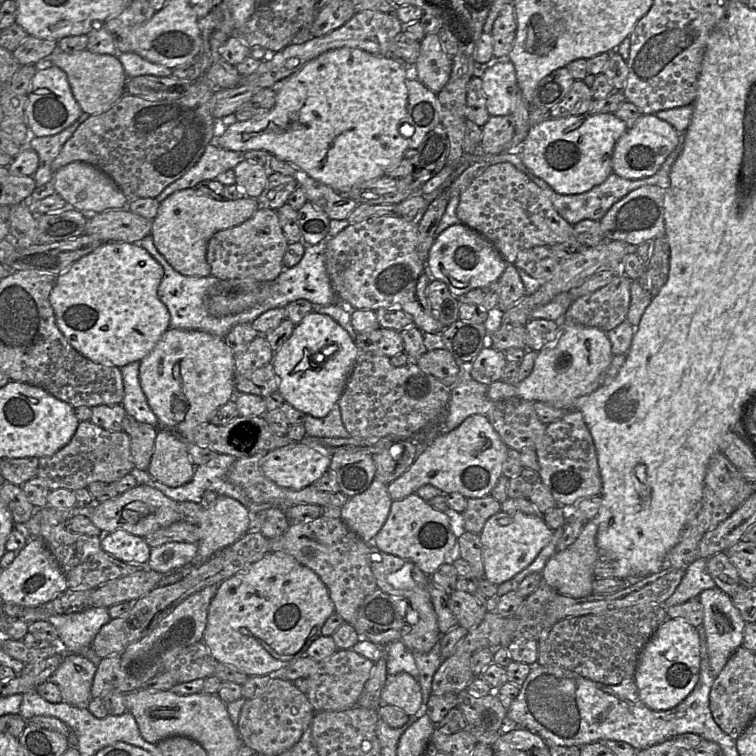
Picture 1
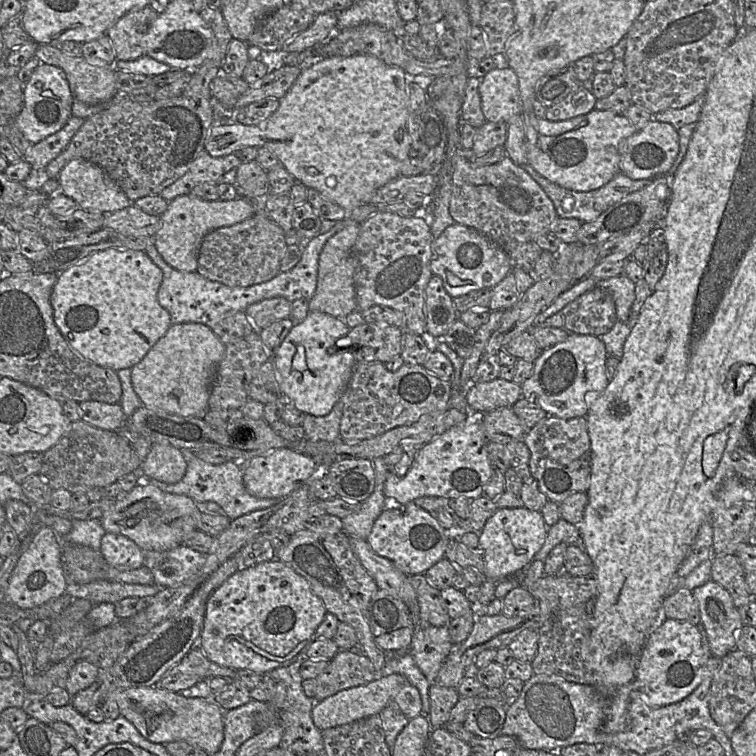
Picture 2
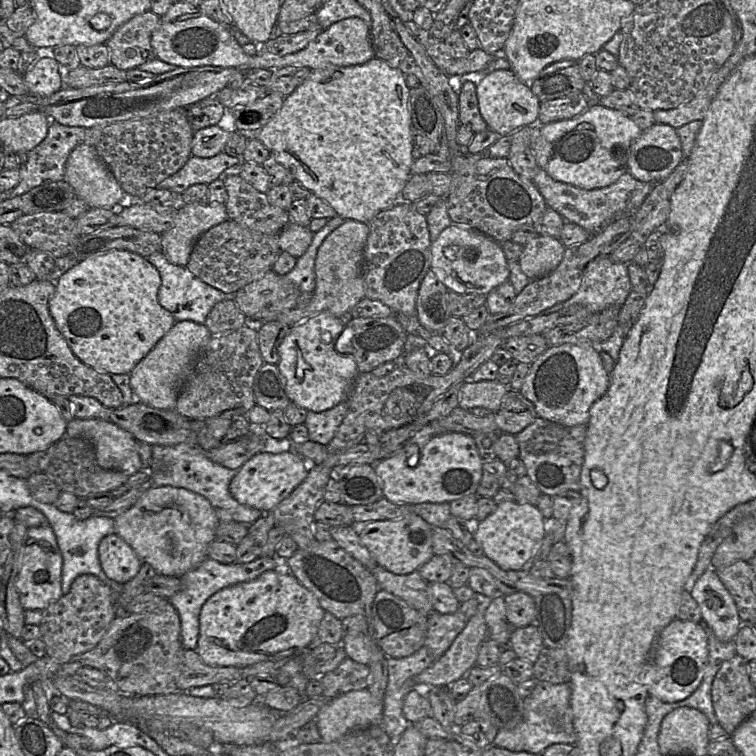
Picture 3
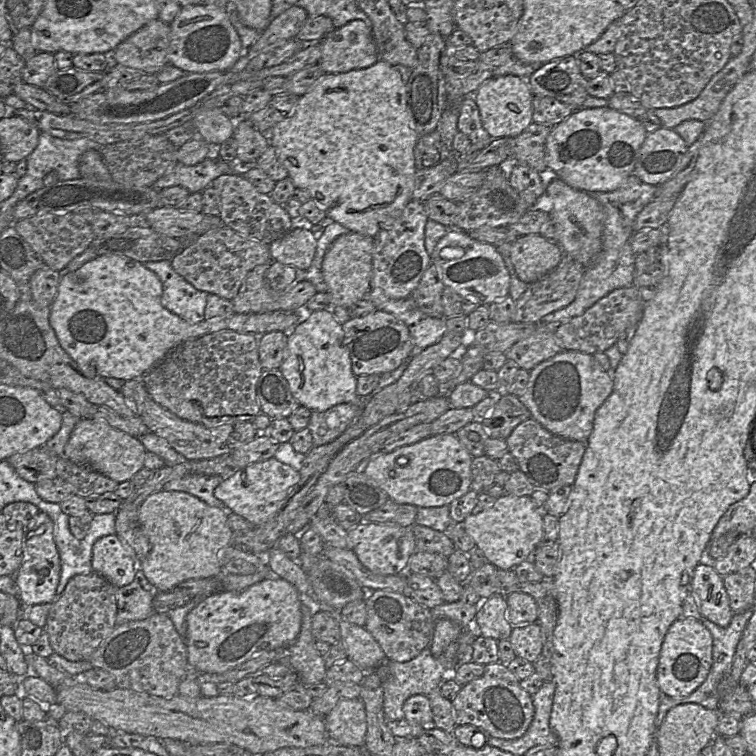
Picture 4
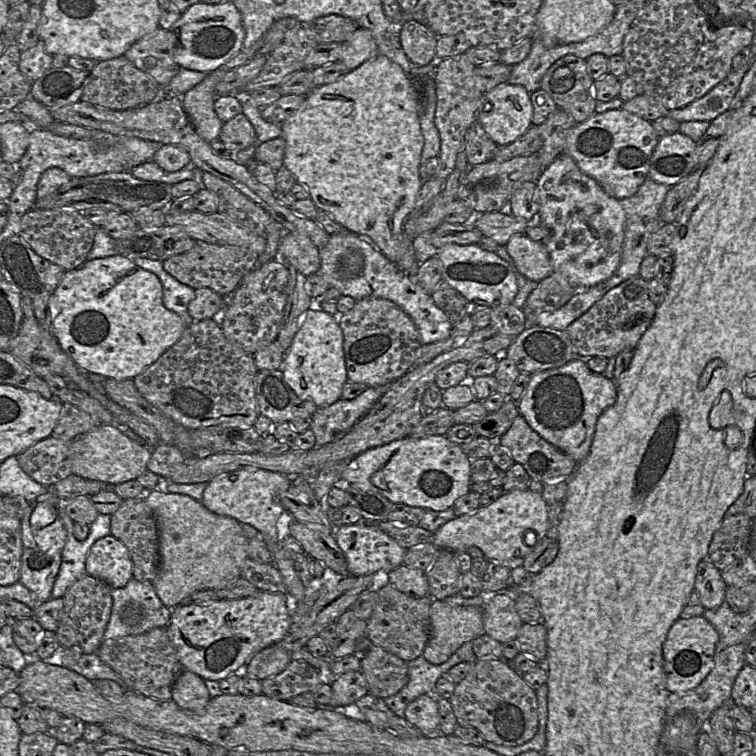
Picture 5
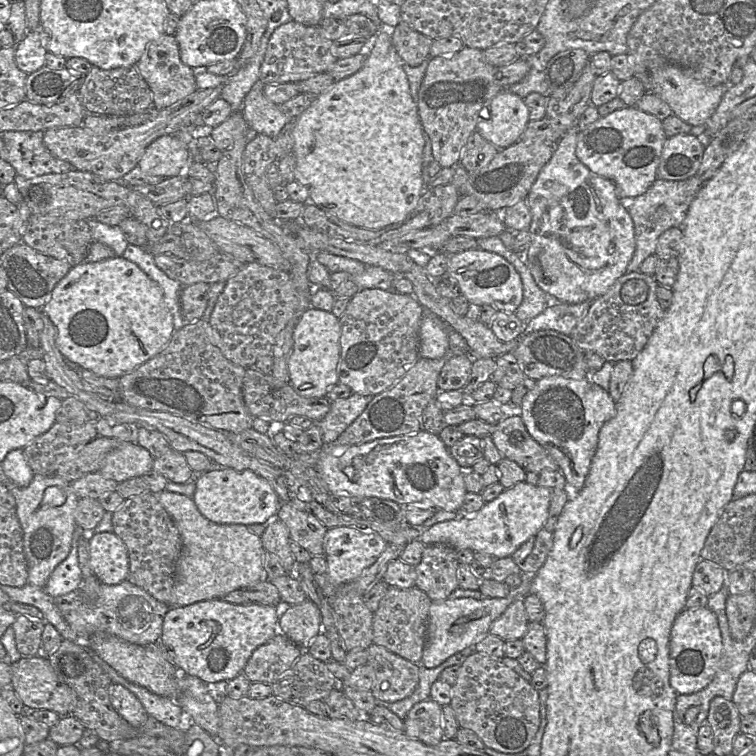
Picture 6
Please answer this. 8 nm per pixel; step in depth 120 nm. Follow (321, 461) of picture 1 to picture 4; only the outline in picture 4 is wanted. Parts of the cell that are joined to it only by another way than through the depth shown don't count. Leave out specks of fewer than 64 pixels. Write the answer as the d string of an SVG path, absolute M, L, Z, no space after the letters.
M273 456L238 469L214 489L214 495L232 512L242 516L253 525L260 525L279 509L299 479L298 470L276 460Z

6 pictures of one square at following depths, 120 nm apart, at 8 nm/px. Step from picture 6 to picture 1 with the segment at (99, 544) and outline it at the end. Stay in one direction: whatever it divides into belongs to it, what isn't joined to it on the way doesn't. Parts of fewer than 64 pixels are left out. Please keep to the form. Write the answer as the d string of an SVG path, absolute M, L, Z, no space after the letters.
M124 530L103 533L101 547L114 558L127 563L147 566L150 558L151 548L145 539Z

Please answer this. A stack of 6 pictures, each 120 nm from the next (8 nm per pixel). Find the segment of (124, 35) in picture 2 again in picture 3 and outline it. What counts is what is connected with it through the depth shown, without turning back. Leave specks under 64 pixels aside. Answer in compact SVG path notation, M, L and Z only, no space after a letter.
M149 10L120 26L106 42L110 64L127 71L155 59L151 39L160 19L161 17Z

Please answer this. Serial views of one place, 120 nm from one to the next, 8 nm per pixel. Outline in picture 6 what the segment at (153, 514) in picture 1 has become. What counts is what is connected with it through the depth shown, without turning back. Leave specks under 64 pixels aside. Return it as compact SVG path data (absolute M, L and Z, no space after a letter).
M165 490L153 494L173 519L181 537L169 607L222 599L234 590L268 580L263 567L265 550L261 537L250 532L245 525L210 521L200 513L192 497Z

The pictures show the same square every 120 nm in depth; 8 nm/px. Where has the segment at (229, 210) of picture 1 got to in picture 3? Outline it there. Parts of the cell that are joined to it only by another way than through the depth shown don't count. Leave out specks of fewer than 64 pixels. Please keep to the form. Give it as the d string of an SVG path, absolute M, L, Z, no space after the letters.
M210 202L207 205L182 204L171 228L162 236L162 253L169 262L186 267L193 246L210 228L228 220L225 204Z

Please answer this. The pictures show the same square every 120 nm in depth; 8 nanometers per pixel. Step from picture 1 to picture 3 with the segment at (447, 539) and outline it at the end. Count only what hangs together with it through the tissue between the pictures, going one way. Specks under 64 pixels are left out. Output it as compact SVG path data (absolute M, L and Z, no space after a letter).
M415 512L393 520L354 522L352 527L377 564L395 574L410 574L418 570L433 555L432 527Z

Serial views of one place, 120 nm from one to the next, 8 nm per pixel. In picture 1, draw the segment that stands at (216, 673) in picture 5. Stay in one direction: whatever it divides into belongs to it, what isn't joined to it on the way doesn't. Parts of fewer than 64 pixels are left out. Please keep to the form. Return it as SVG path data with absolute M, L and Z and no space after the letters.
M269 552L218 585L207 617L202 641L218 663L233 667L250 676L266 676L306 656L310 644L321 635L327 618L335 612L329 591L320 577L300 564L292 555Z

